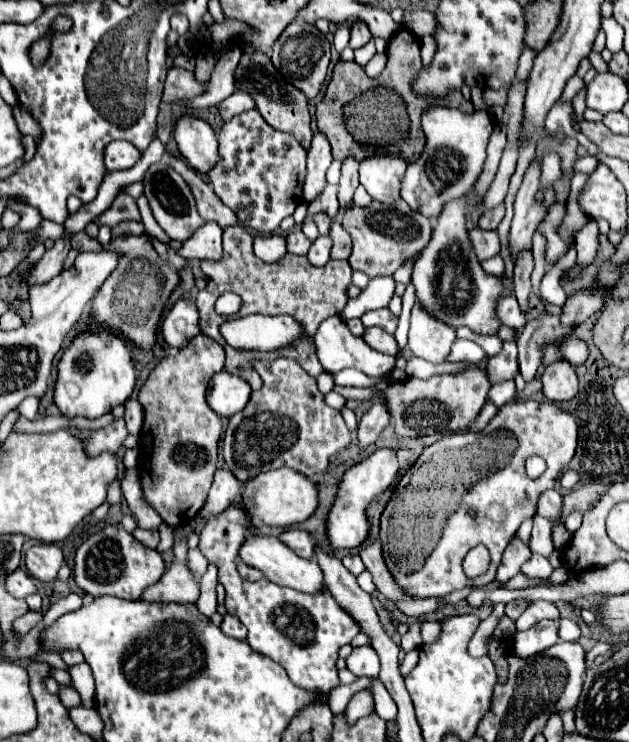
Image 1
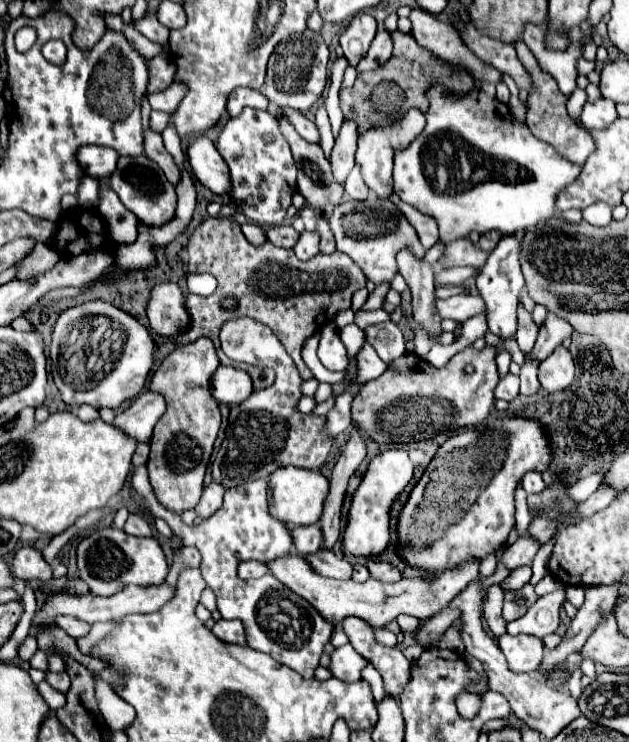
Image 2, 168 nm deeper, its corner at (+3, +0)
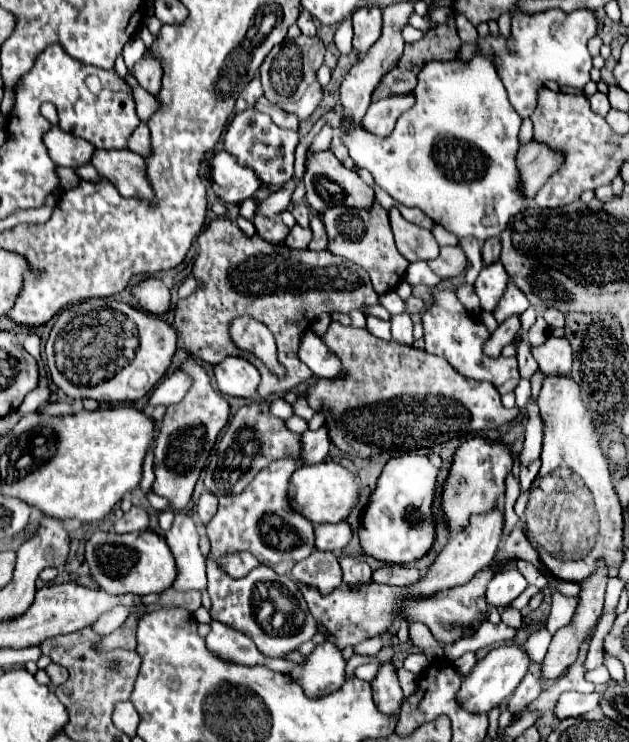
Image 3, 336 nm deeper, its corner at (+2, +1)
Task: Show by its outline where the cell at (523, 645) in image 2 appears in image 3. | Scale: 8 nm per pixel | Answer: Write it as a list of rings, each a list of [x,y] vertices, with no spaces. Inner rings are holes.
[[[510,644],[510,646],[498,646],[490,650],[472,670],[468,678],[462,680],[462,688],[458,690],[458,702],[460,706],[470,714],[482,714],[490,712],[494,706],[506,702],[510,694],[514,694],[516,686],[526,676],[526,670],[530,666],[530,656],[524,650],[522,644]]]

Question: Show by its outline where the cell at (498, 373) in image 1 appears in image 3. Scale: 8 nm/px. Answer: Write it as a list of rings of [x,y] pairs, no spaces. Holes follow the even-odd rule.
[[[494,262],[488,264],[480,270],[476,282],[474,282],[474,290],[480,298],[480,306],[484,312],[494,314],[498,308],[498,302],[502,300],[502,296],[506,294],[510,278],[506,276],[506,268],[502,266],[502,262]]]

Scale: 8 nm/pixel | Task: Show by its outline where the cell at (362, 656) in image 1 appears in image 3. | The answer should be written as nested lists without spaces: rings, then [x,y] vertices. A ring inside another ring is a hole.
[[[324,642],[290,674],[310,696],[322,696],[338,690],[346,682],[346,660],[334,642]]]

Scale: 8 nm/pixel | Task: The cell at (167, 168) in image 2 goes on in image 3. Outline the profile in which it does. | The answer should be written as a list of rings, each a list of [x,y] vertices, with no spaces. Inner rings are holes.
[[[144,122],[130,136],[128,150],[136,152],[136,154],[142,154],[142,156],[150,156],[150,150],[152,150],[152,146],[150,146],[150,130],[148,130],[148,126]]]

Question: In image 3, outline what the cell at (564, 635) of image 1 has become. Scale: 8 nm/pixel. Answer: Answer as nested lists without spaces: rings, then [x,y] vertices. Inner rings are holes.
[[[538,630],[534,632],[528,642],[524,644],[524,648],[528,650],[532,662],[542,662],[544,656],[546,656],[546,650],[550,646],[550,640],[552,640],[552,634],[548,630]]]

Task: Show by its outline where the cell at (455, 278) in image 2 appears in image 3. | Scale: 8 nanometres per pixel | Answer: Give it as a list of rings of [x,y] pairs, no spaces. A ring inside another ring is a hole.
[[[416,262],[416,264],[410,264],[408,270],[406,270],[406,276],[404,280],[410,284],[410,286],[416,286],[416,284],[426,284],[426,286],[438,286],[442,282],[442,278],[438,278],[426,262]]]

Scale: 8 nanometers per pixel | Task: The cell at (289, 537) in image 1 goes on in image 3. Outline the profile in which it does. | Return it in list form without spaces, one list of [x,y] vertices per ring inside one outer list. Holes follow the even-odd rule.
[[[346,522],[336,524],[316,524],[314,526],[314,546],[318,550],[340,552],[352,538],[350,526]]]

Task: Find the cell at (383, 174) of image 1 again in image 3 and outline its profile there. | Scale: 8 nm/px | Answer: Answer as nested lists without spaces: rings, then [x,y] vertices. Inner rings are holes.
[[[412,94],[406,96],[396,96],[396,98],[386,98],[370,104],[362,126],[364,130],[370,130],[370,134],[378,134],[380,138],[386,138],[392,134],[396,120],[414,106],[416,98]]]

